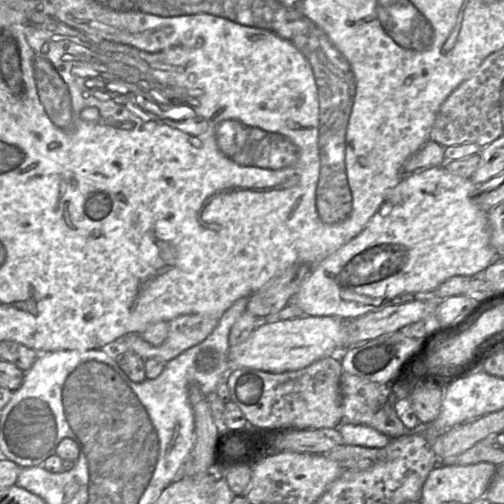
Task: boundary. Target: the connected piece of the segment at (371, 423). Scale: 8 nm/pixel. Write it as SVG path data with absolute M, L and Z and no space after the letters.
M342 373L341 395L344 422L371 427L391 439L405 435L405 426L392 405L390 385L381 385L358 376Z

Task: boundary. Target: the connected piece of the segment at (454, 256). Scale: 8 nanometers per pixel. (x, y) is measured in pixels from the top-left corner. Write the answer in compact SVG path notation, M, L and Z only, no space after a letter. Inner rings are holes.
M444 166L416 170L410 175L405 175L401 182L388 194L385 202L363 230L348 243L326 257L308 274L293 297L293 301L302 309L303 314L306 315L339 316L344 319L353 319L392 305L392 299L402 293L432 292L450 277L458 275L474 276L479 272L485 271L489 265L500 258L491 245L488 213L477 204L476 190L477 185L470 178L454 175Z

